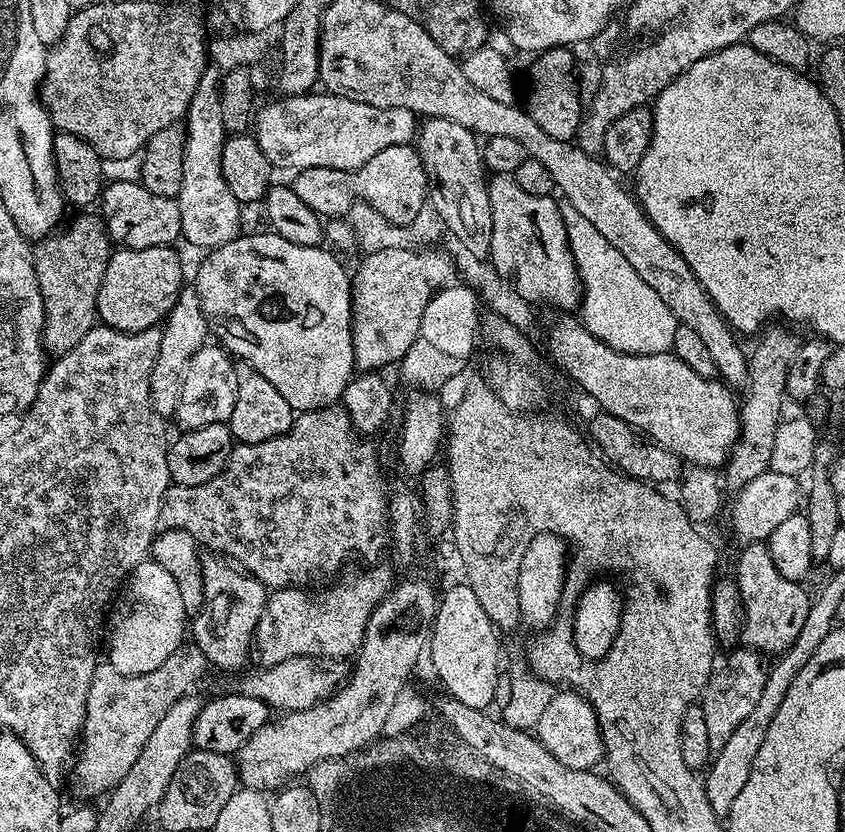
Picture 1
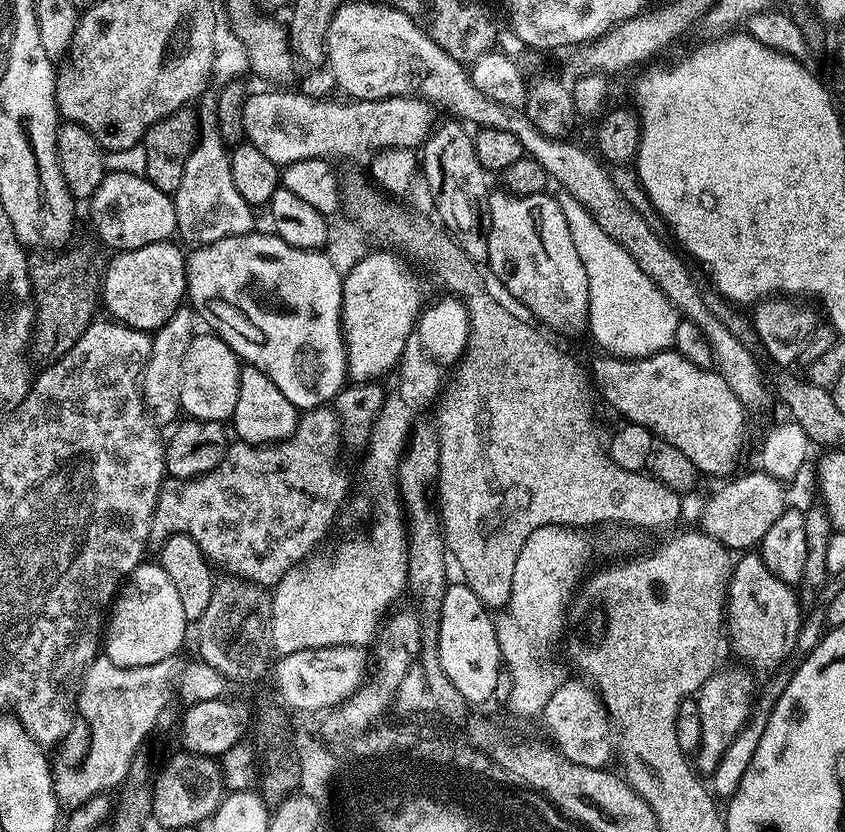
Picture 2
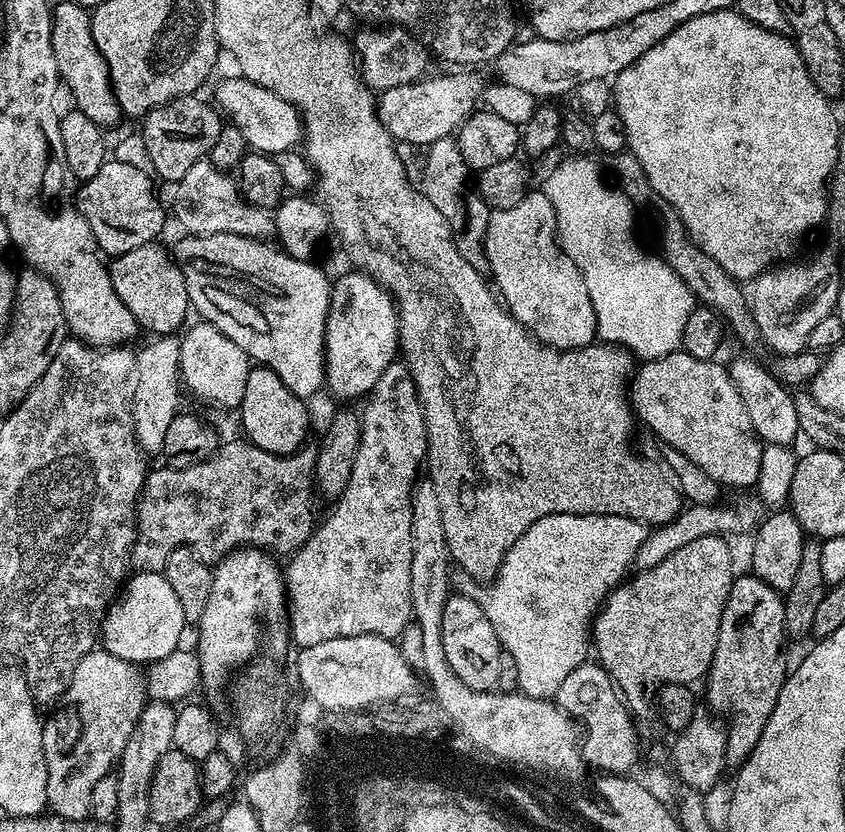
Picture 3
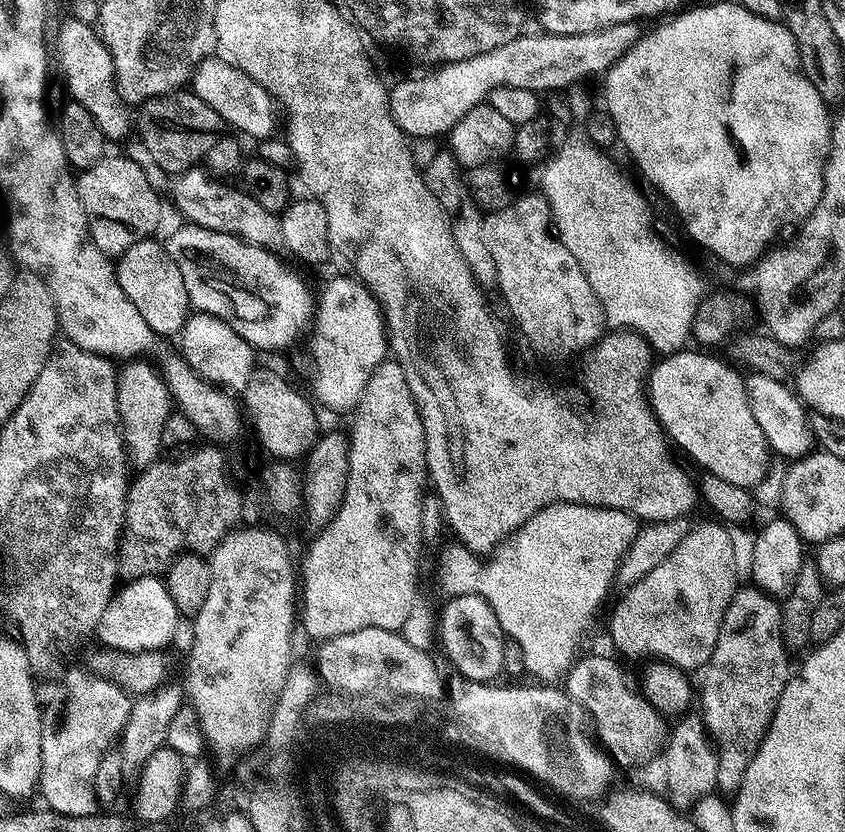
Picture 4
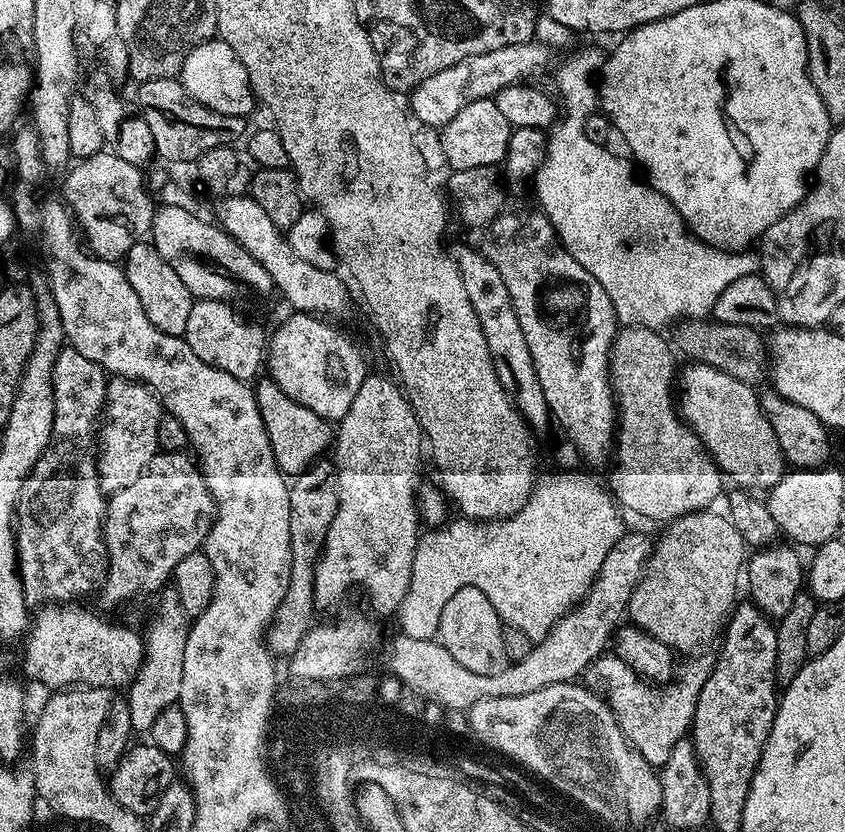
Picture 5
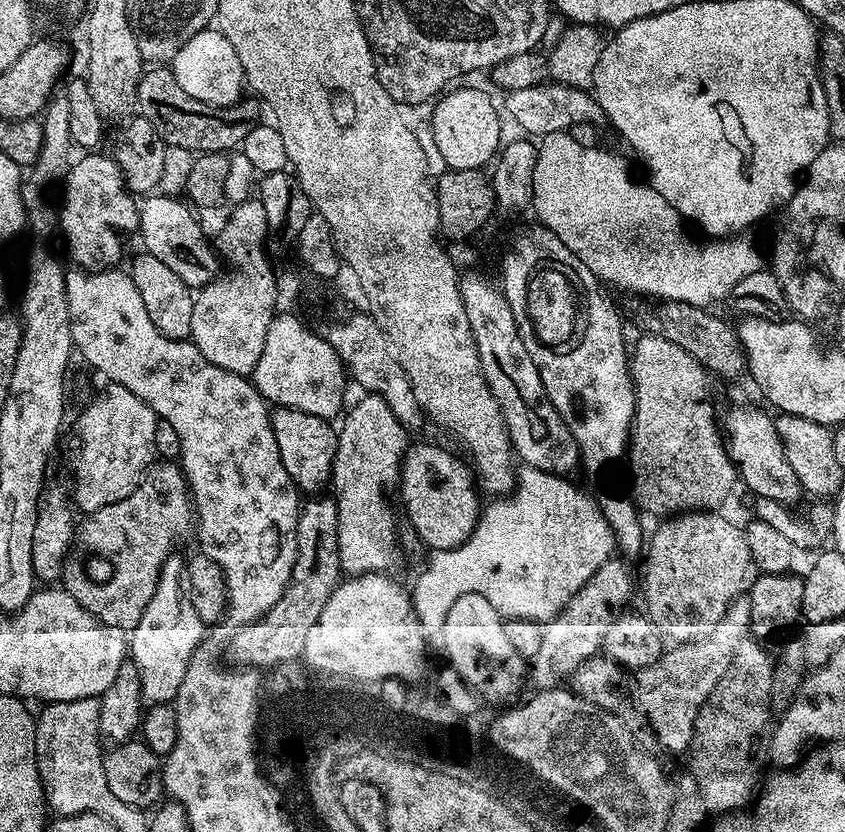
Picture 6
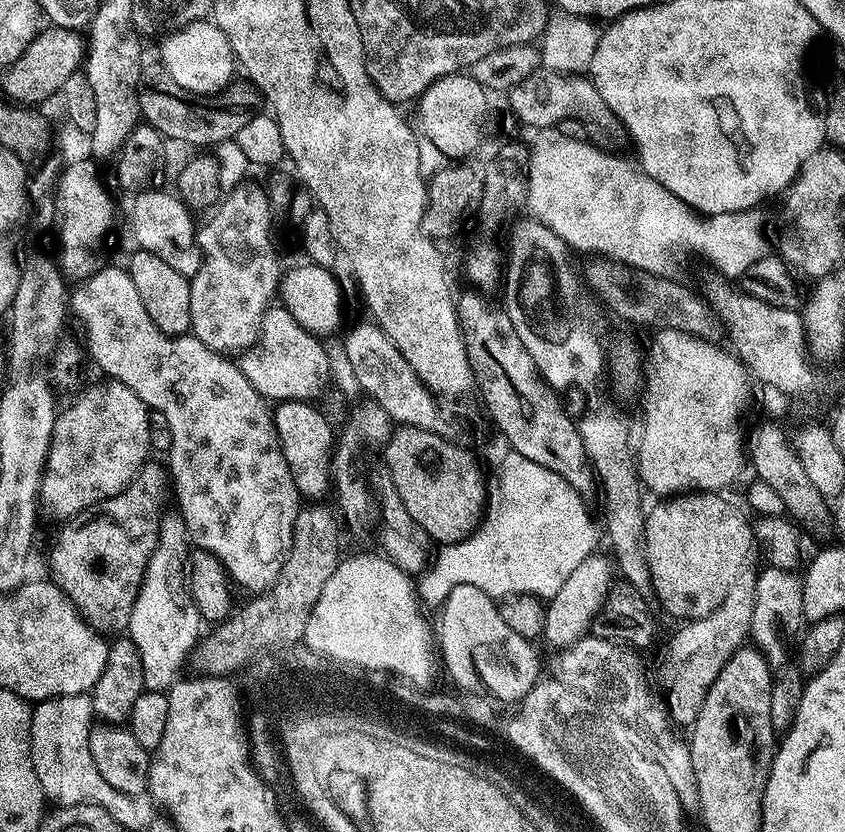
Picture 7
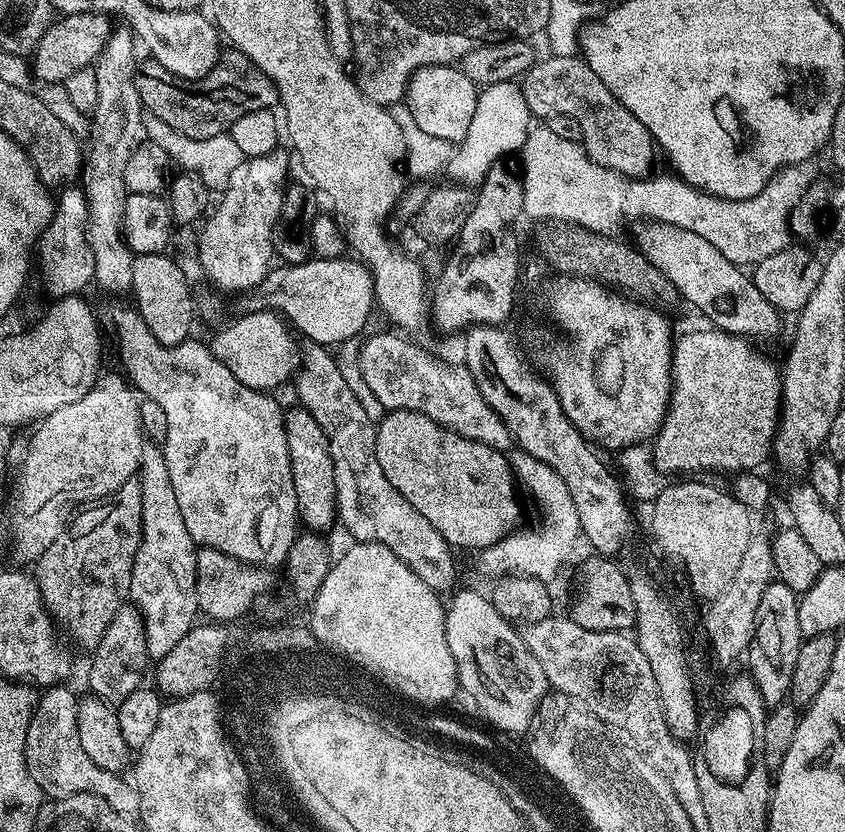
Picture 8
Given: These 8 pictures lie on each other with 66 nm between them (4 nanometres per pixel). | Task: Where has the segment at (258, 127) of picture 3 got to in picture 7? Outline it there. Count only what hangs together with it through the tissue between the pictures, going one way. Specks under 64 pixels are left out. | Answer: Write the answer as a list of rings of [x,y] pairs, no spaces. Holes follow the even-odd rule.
[[[211,19],[195,20],[192,24],[177,27],[167,33],[168,37],[164,40],[164,64],[163,71],[178,82],[186,90],[195,92],[197,96],[210,96],[227,87],[233,79],[232,71],[237,71],[236,55],[232,53],[232,47],[228,41],[227,34],[222,31]]]

